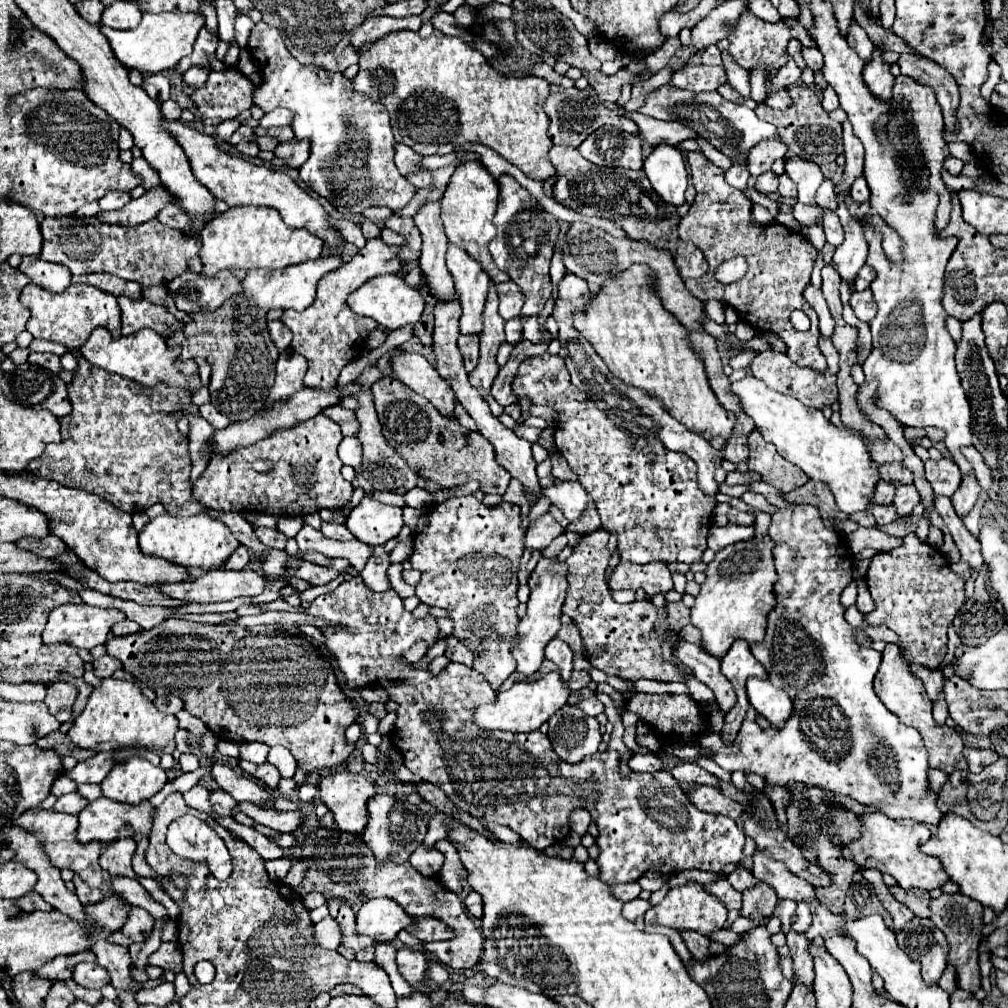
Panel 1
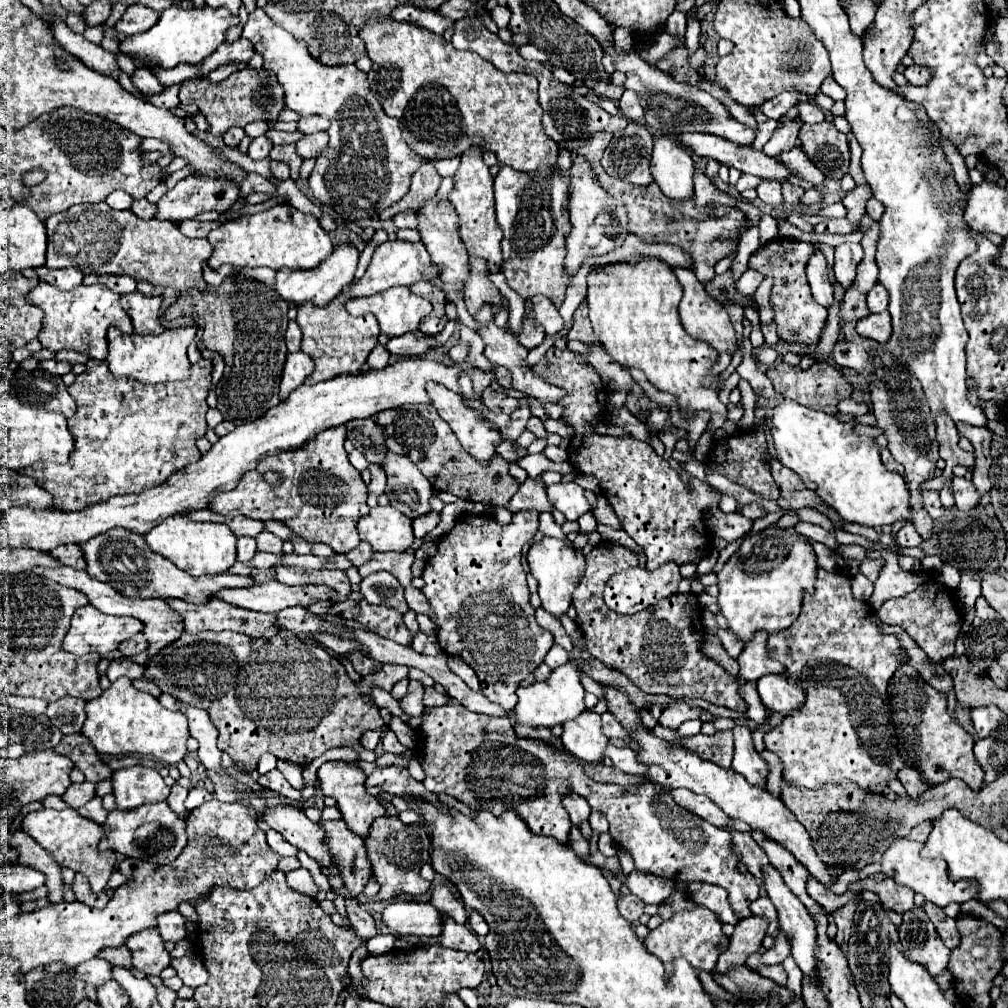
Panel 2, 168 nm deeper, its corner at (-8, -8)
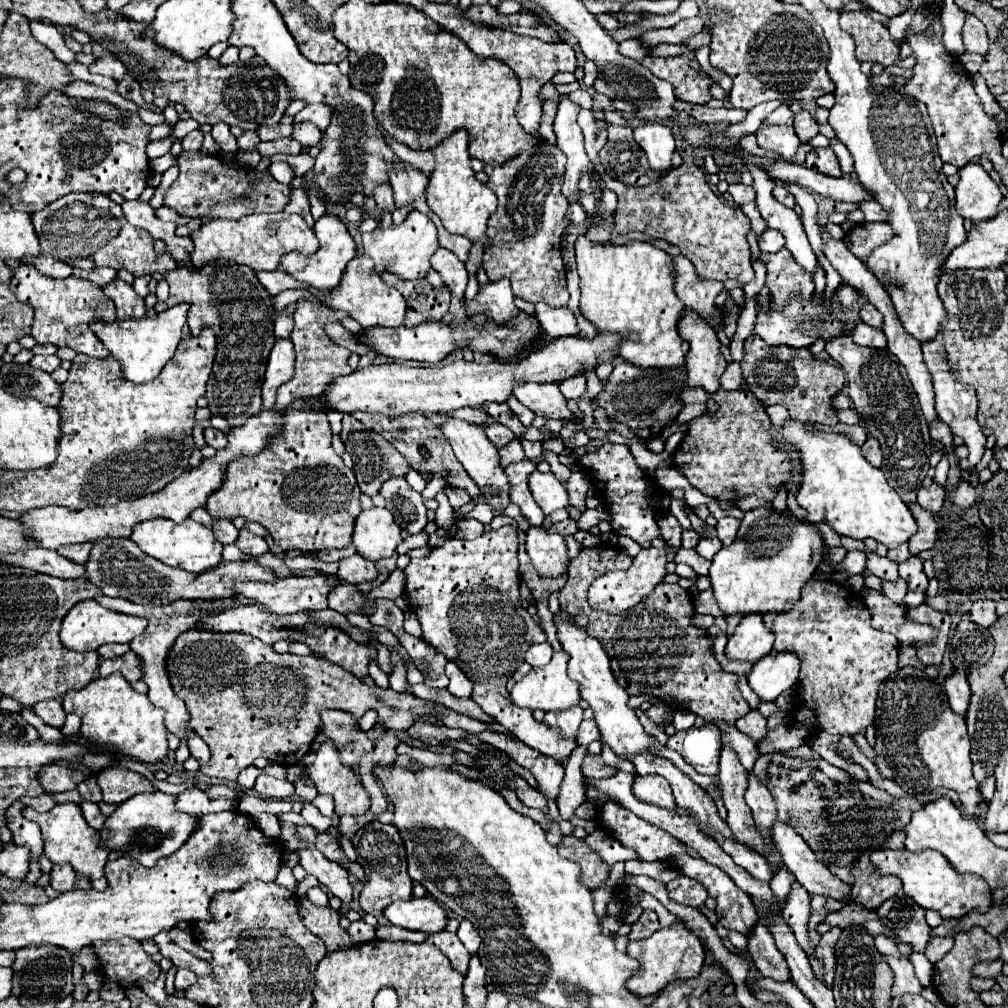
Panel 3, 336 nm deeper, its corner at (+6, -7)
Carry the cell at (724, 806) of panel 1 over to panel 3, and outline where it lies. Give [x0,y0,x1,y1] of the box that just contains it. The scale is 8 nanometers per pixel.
[632,775,676,809]

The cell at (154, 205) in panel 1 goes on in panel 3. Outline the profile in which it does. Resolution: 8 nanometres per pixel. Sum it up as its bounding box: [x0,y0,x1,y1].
[164,151,290,219]

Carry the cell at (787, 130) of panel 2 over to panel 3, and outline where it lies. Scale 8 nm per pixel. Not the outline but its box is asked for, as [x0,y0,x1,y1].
[764,103,794,127]

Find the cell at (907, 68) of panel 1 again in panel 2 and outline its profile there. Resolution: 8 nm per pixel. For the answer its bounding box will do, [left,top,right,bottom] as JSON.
[904,66,932,86]

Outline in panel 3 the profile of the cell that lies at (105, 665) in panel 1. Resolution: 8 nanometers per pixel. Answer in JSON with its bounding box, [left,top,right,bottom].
[98,651,140,683]

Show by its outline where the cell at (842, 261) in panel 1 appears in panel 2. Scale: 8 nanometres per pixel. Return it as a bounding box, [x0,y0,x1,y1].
[844,186,872,226]

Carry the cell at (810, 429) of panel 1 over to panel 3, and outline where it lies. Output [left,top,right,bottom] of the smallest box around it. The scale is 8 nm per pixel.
[780,419,916,547]

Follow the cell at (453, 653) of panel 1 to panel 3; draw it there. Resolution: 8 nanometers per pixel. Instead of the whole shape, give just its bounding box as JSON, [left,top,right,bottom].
[446,661,472,697]

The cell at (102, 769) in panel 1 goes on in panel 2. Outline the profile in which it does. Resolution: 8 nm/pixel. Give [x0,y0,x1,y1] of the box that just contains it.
[62,782,96,808]

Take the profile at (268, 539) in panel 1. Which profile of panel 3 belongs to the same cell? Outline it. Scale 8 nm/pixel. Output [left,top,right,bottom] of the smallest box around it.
[236,529,268,555]

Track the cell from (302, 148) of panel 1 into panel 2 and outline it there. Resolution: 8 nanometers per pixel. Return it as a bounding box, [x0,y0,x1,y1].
[296,132,328,158]

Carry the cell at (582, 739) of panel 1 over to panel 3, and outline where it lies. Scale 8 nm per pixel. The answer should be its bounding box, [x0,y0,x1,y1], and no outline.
[544,705,584,739]

